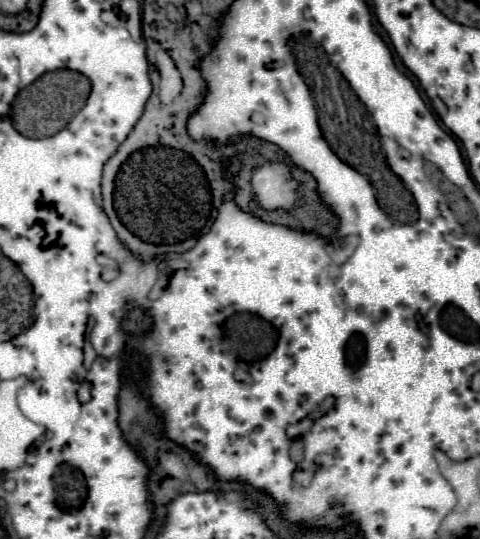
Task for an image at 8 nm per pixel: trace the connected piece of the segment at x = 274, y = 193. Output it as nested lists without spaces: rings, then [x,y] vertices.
[[[284,162],[264,164],[252,170],[254,198],[264,210],[292,210],[300,200],[300,182]]]

